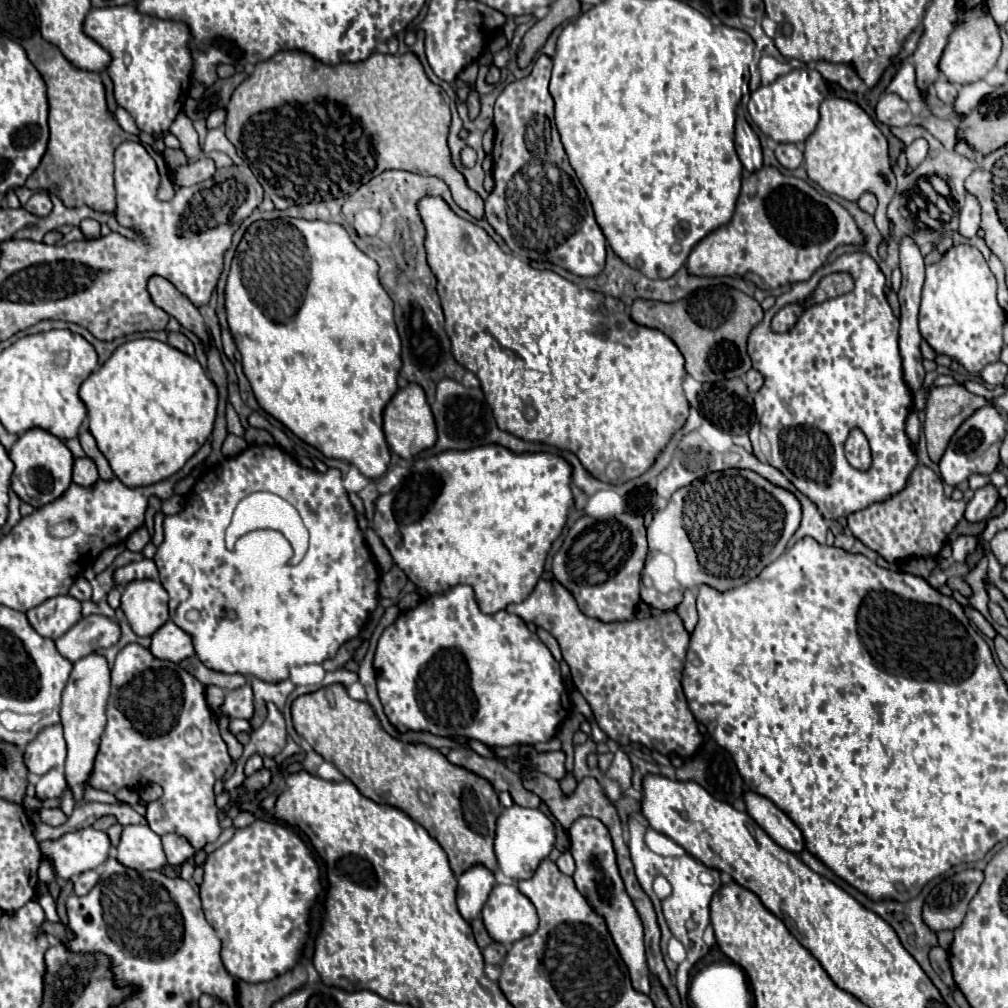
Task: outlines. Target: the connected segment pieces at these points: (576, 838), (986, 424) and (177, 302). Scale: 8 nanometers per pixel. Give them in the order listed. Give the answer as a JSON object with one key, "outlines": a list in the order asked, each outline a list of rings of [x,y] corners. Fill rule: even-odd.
{"outlines":[[[[580,816],[578,820],[572,822],[572,826],[568,828],[568,834],[570,834],[570,852],[576,860],[576,870],[572,878],[574,878],[578,892],[588,900],[590,908],[598,916],[604,918],[606,928],[620,952],[620,958],[628,966],[632,986],[642,994],[650,994],[650,970],[648,970],[646,952],[644,952],[644,930],[640,924],[640,916],[636,916],[636,908],[630,896],[626,894],[624,882],[618,874],[618,866],[614,862],[614,848],[612,848],[608,830],[604,828],[600,820]]],[[[984,406],[980,410],[976,410],[952,436],[946,452],[942,454],[938,468],[942,474],[942,480],[946,484],[958,484],[962,480],[968,480],[972,474],[992,474],[1000,462],[998,450],[1000,444],[1004,440],[1006,434],[1006,424],[1004,424],[1004,416],[994,408],[994,406]]],[[[152,276],[152,280],[148,282],[148,290],[150,290],[154,304],[160,306],[162,310],[166,310],[170,316],[174,316],[186,330],[196,334],[202,340],[204,352],[208,352],[210,338],[206,332],[204,318],[200,316],[198,308],[186,296],[180,296],[180,292],[168,280],[164,280],[160,276]]]]}

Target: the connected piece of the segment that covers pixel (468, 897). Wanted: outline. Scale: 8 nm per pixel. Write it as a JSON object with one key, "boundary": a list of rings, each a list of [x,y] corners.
{"boundary":[[[474,864],[458,876],[458,910],[466,920],[472,920],[480,914],[494,884],[494,872],[482,864]]]}

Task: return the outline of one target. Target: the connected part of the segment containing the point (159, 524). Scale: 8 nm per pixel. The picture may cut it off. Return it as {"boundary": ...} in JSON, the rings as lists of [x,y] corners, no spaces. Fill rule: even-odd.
{"boundary":[[[160,511],[154,517],[154,534],[151,538],[151,542],[158,547],[164,538],[163,521],[165,515]]]}

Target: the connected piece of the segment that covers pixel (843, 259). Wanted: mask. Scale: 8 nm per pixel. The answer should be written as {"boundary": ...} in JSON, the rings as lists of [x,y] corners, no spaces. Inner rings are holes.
{"boundary":[[[866,252],[844,254],[832,264],[818,268],[810,280],[792,284],[790,292],[784,292],[776,298],[776,304],[766,310],[764,320],[750,332],[748,354],[752,358],[752,368],[764,376],[764,386],[754,394],[756,418],[760,430],[770,438],[772,458],[770,464],[784,472],[792,484],[804,492],[822,512],[824,518],[850,516],[858,510],[868,508],[874,502],[886,502],[894,494],[906,488],[908,476],[918,464],[918,454],[910,448],[910,440],[904,432],[906,418],[912,412],[912,392],[904,382],[902,374],[902,356],[898,350],[898,328],[900,322],[892,314],[892,308],[884,296],[886,278],[880,272],[878,264]],[[850,268],[854,288],[848,294],[826,300],[808,308],[798,324],[784,334],[774,334],[770,330],[772,316],[788,302],[810,296],[816,284],[834,272],[844,272]],[[852,428],[860,428],[870,442],[872,464],[866,472],[854,470],[844,456],[844,442]]]}

